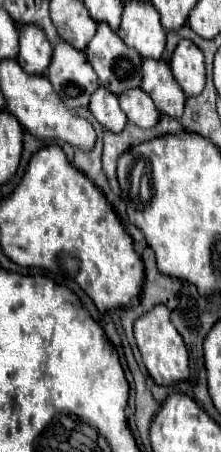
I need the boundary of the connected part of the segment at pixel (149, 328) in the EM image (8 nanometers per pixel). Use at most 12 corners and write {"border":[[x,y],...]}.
{"border":[[165,305],[133,325],[157,385],[189,375],[189,353]]}

